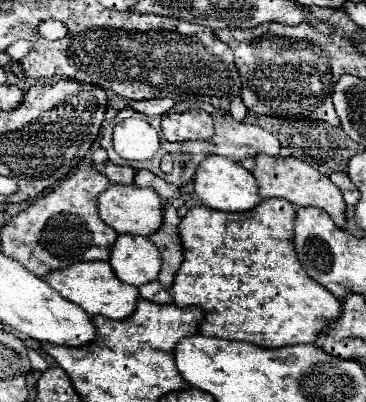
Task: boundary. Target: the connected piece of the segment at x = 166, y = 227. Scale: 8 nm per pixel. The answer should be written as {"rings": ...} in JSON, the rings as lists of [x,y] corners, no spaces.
{"rings":[[[163,206],[163,226],[153,232],[149,236],[149,240],[159,248],[161,252],[161,258],[163,258],[163,266],[161,266],[161,272],[159,272],[159,282],[171,290],[171,284],[173,284],[173,276],[179,268],[179,264],[183,262],[183,248],[181,248],[181,242],[179,242],[179,234],[177,234],[177,226],[179,226],[179,214],[173,206]]]}

